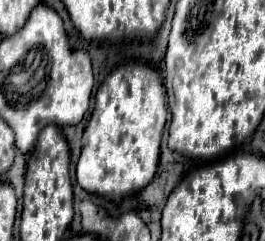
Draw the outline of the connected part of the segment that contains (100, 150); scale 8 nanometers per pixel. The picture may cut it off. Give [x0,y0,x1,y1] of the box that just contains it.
[76,63,166,203]

